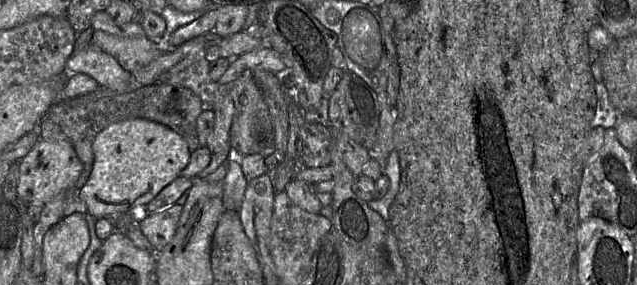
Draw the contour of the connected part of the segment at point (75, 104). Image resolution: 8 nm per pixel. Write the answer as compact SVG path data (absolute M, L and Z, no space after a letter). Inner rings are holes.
M154 83L126 93L115 93L99 86L87 94L56 100L40 118L37 133L40 139L50 142L67 141L73 146L83 164L83 170L75 182L75 188L79 190L87 182L93 168L92 142L95 136L110 124L136 118L160 123L179 134L192 153L200 147L196 121L204 108L201 99L183 86Z

